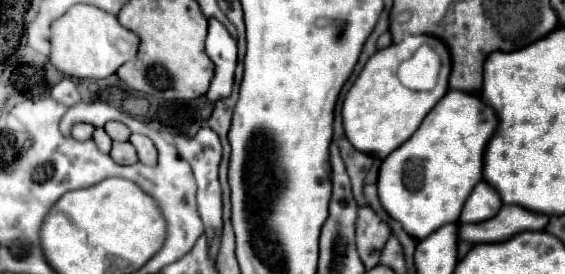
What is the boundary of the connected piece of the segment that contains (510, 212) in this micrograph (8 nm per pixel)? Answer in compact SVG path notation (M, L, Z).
M503 205L499 215L483 223L459 225L459 237L471 243L497 243L505 241L521 231L541 231L549 223L547 215L531 215L523 207Z

